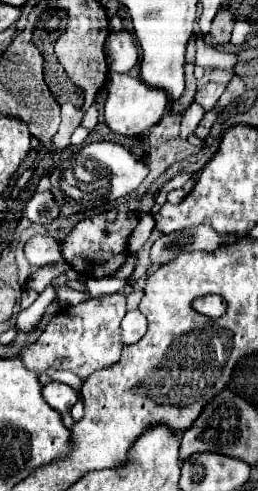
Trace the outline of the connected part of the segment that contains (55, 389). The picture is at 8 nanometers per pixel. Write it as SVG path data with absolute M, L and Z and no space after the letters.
M58 381L46 383L42 389L42 397L58 413L68 413L72 409L72 405L78 401L78 393L70 385L58 383Z

